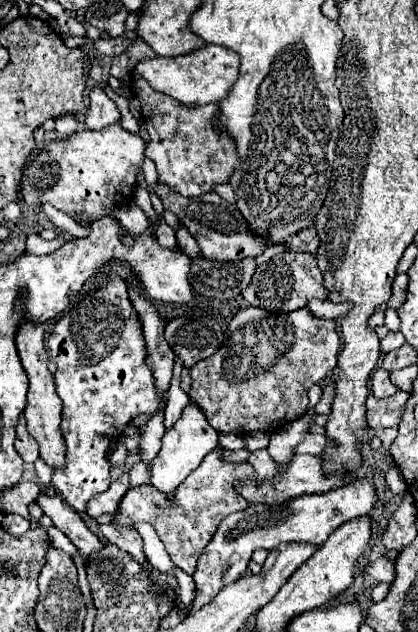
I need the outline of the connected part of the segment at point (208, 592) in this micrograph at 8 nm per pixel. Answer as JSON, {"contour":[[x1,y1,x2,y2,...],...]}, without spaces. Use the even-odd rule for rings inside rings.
{"contour":[[361,476,355,478,355,484,347,484,347,488,337,488,325,494,299,496,295,500,289,500,287,504,279,504,279,508,257,504,257,506,249,506,239,514,227,516,219,524,205,552,199,556,197,570,193,574,195,598,187,608,189,614,195,614,205,604,209,604,227,584,239,580,245,574,247,562,251,560,251,554,257,548,271,550,283,542,311,542,315,546,321,546,329,538,329,534,337,530,343,522,369,514,373,510,375,500,377,498,375,498,373,482]]}

